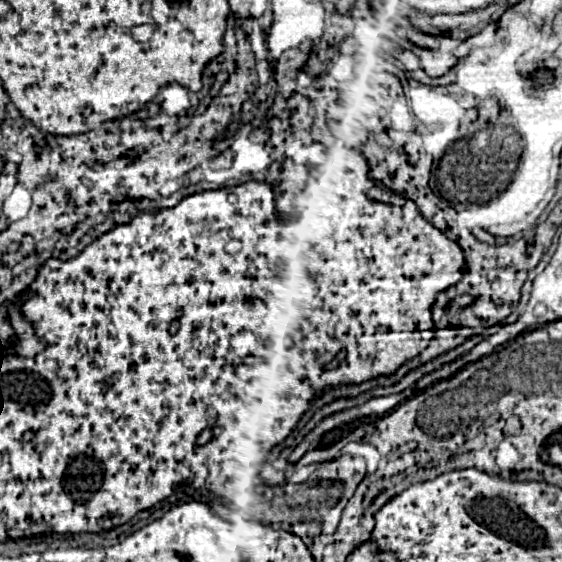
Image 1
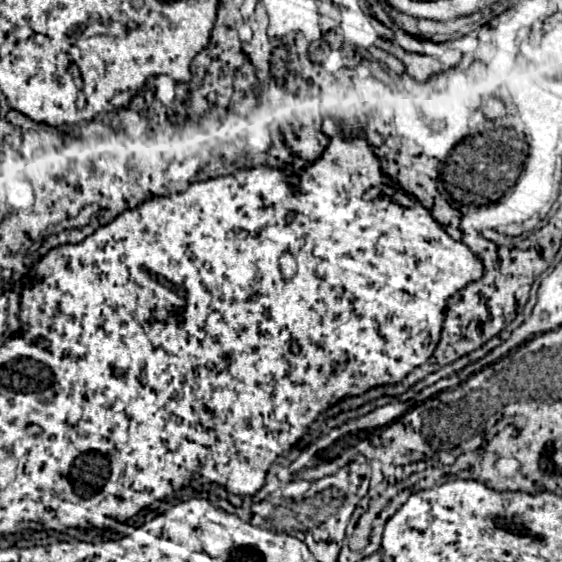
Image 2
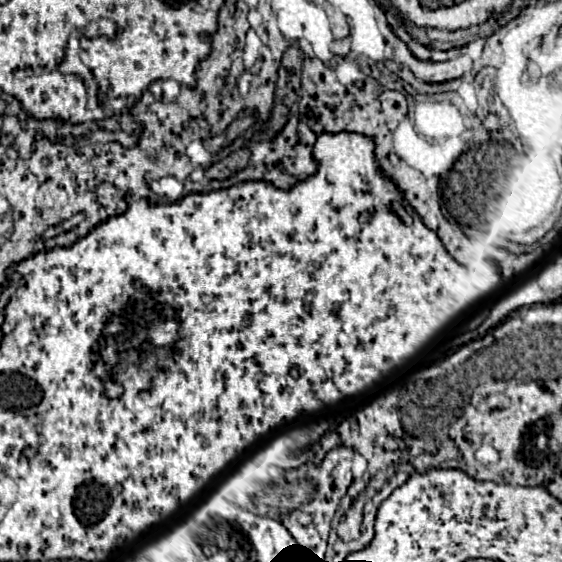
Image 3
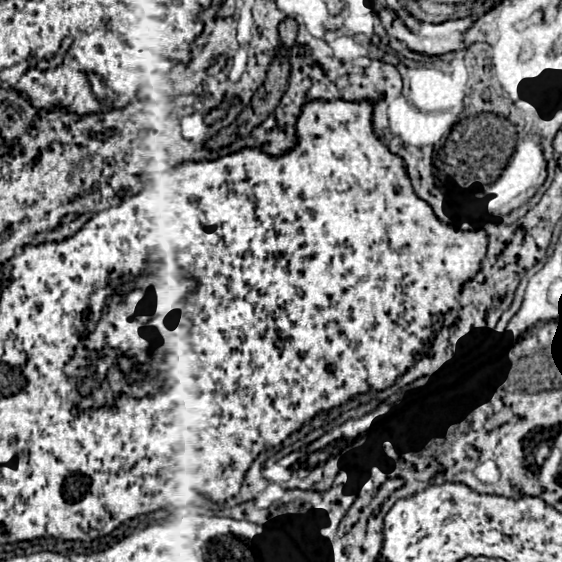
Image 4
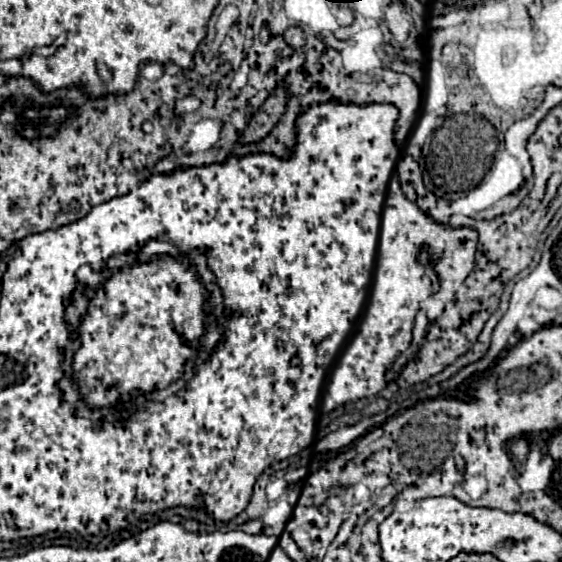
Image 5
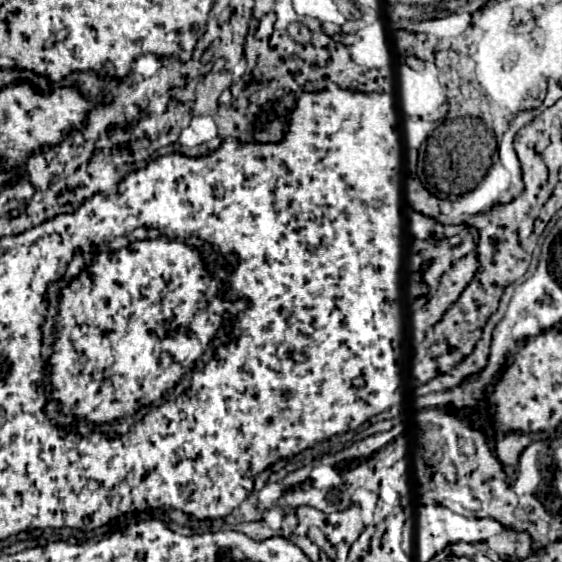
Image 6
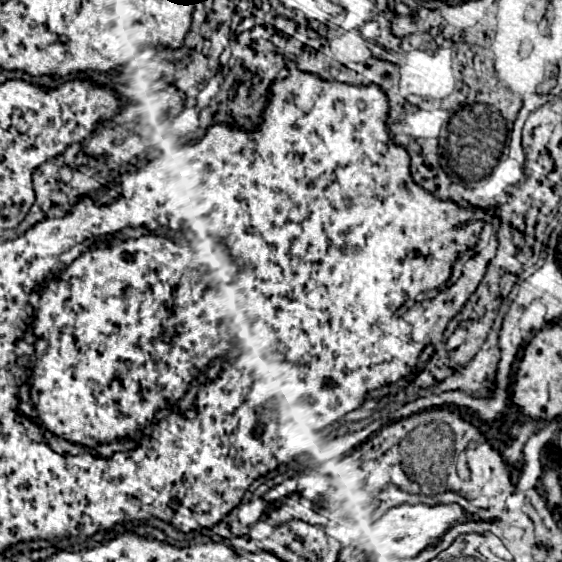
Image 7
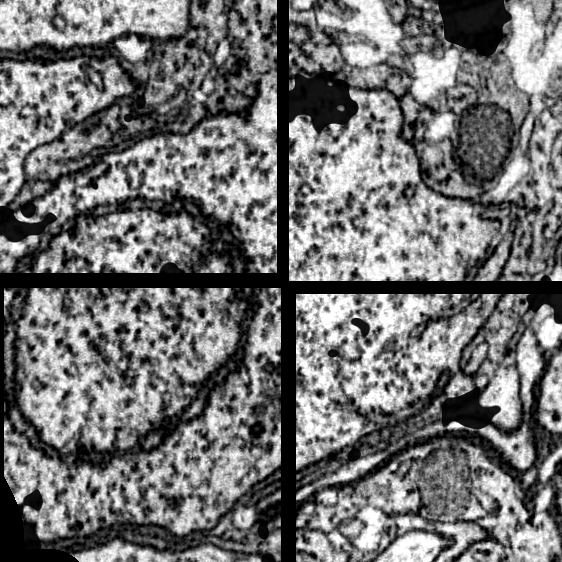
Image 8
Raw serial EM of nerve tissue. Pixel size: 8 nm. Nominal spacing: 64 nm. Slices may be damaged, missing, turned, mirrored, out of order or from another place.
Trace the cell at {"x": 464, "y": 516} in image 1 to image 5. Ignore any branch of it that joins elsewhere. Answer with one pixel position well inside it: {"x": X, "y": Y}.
{"x": 419, "y": 543}

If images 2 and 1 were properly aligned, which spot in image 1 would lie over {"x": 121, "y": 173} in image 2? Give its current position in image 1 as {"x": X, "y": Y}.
{"x": 111, "y": 182}

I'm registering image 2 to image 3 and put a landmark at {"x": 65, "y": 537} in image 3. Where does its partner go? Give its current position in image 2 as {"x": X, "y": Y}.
{"x": 58, "y": 508}

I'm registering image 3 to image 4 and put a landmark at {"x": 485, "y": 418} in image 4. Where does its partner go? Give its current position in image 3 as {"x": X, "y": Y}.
{"x": 475, "y": 404}

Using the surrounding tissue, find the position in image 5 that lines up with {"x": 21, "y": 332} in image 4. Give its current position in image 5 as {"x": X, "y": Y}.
{"x": 30, "y": 326}

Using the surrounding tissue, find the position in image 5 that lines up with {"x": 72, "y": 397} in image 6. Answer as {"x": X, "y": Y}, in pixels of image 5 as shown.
{"x": 77, "y": 401}

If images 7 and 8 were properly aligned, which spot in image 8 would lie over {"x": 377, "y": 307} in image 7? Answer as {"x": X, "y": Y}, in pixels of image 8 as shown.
{"x": 395, "y": 326}

